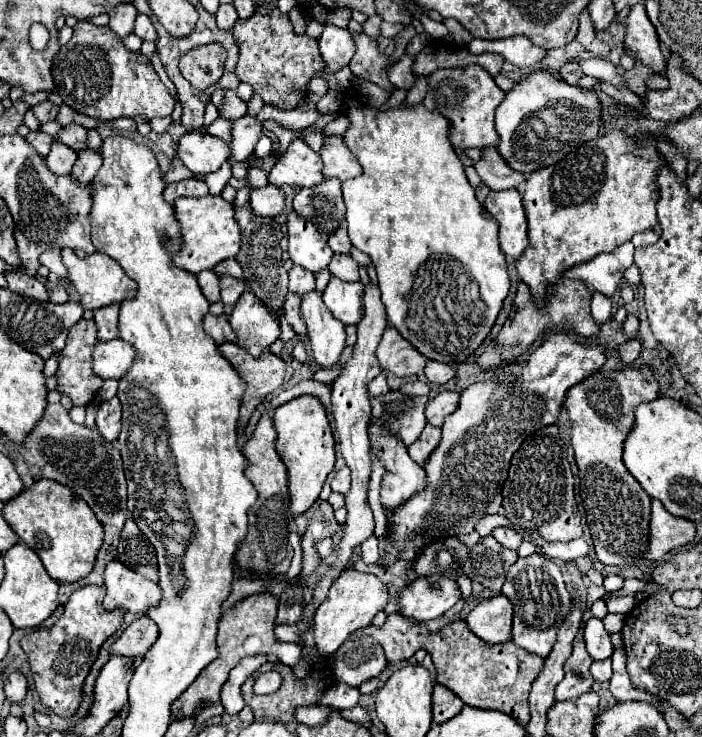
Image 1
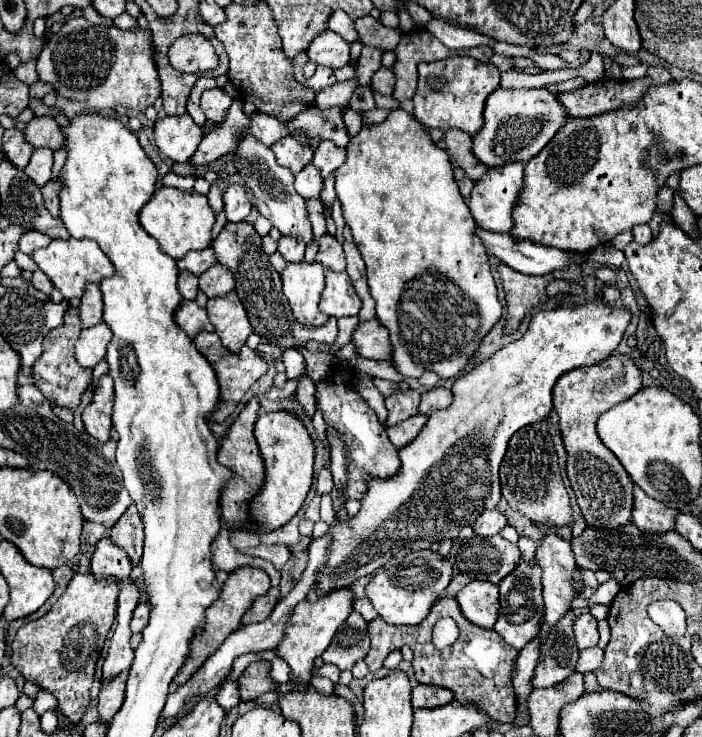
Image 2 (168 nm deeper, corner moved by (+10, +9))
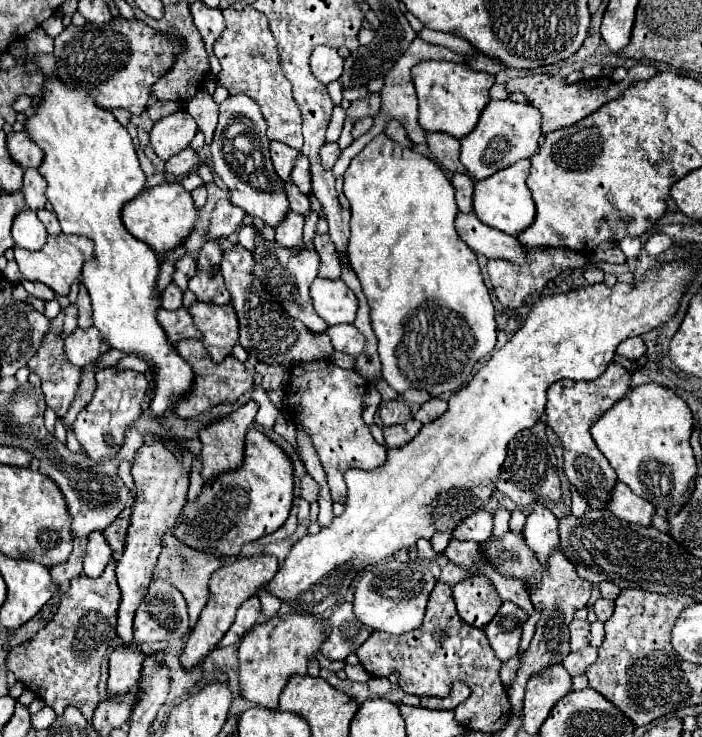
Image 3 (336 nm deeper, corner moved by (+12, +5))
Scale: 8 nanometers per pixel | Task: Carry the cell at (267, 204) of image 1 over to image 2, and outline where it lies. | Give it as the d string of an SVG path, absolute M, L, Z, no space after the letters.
M230 184L224 192L224 208L226 218L230 222L242 222L252 212L252 202L248 190L242 184Z

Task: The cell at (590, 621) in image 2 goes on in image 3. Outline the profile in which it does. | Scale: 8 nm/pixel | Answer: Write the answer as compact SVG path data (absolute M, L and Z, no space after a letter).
M574 618L570 622L568 630L570 630L570 650L572 652L588 646L588 642L590 642L590 622L588 620L576 620Z

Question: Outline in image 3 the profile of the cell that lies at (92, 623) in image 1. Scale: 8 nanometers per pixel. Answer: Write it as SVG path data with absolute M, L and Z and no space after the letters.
M112 558L102 576L88 578L82 574L72 578L54 618L32 640L12 648L6 658L6 668L16 676L16 680L24 682L28 690L42 698L46 706L56 712L56 716L62 716L64 708L74 704L88 720L92 720L92 714L100 702L100 664L108 646L118 636L116 616L120 588L116 584L114 566L116 560Z

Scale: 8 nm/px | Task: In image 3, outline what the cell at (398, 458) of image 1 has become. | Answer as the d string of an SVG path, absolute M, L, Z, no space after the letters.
M330 358L314 360L292 366L292 376L286 388L288 410L296 424L310 436L312 446L328 476L328 486L334 502L346 500L344 472L348 468L372 470L386 460L386 448L376 444L370 428L362 422L362 390L366 390L366 378L356 370L344 370L332 364Z

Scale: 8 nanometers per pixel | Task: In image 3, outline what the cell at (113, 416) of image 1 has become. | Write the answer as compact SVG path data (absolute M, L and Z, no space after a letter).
M108 366L96 372L96 382L98 382L98 388L92 398L92 404L88 404L88 408L84 408L84 412L80 412L80 416L76 418L74 434L82 444L84 452L92 460L102 462L118 454L118 450L124 444L126 430L138 420L138 412L148 388L148 380L140 372L118 370L116 366Z

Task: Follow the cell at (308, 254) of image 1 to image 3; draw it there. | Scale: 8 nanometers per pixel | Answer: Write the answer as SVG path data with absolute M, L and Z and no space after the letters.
M244 94L228 96L220 104L220 120L214 132L214 140L210 144L214 172L222 178L222 182L230 190L230 202L242 208L246 214L262 218L266 224L276 228L276 224L286 216L288 198L284 196L284 182L276 176L268 144L270 140L264 136L266 124L260 116L260 108Z

